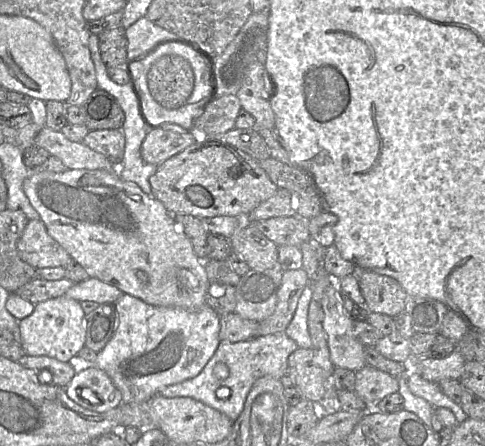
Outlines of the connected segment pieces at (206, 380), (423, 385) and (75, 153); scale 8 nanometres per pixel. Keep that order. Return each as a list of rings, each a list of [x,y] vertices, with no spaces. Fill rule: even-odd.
[[[284,331],[241,342],[222,340],[212,358],[196,377],[166,386],[159,391],[159,394],[169,398],[193,398],[225,414],[234,422],[242,413],[246,397],[253,384],[264,376],[280,380],[282,375],[287,373],[290,354],[297,348],[296,342]],[[221,387],[230,389],[230,396],[227,399],[217,397],[216,392]]]
[[[416,371],[407,373],[407,384],[412,394],[423,398],[434,408],[447,408],[455,416],[457,423],[464,422],[468,416],[461,406],[450,400],[434,382],[423,379]]]
[[[48,126],[40,129],[35,137],[36,144],[50,155],[59,158],[67,169],[102,169],[116,172],[116,167],[101,153],[83,142],[70,141],[61,131]]]

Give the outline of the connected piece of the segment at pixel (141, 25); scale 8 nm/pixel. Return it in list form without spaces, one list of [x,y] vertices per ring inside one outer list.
[[[146,16],[126,29],[126,37],[129,62],[144,58],[164,42],[179,40],[176,34],[155,25]]]

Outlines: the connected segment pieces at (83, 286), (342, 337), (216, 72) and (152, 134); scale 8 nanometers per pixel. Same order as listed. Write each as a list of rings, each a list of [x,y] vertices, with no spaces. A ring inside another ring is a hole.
[[[97,278],[88,279],[74,283],[65,295],[78,301],[94,301],[98,304],[114,304],[123,292],[115,286],[103,282]]]
[[[337,283],[329,286],[321,300],[330,359],[334,368],[357,372],[367,365],[365,346],[353,333],[354,321],[345,311]]]
[[[269,7],[262,10],[262,12],[252,12],[223,53],[212,58],[215,96],[236,95],[242,85],[247,69],[254,63],[265,64],[268,47],[268,29]]]
[[[174,124],[151,127],[142,142],[141,156],[145,162],[158,166],[192,145],[197,136],[193,130]]]

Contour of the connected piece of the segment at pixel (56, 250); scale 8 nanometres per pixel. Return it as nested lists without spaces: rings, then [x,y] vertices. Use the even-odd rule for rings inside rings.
[[[41,219],[29,220],[17,243],[20,258],[35,269],[64,267],[73,260],[48,233]]]

